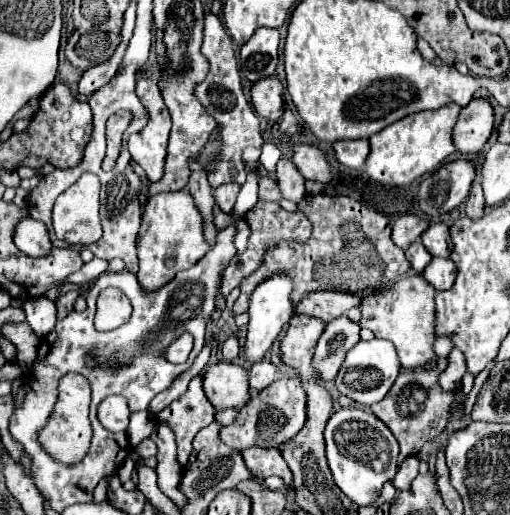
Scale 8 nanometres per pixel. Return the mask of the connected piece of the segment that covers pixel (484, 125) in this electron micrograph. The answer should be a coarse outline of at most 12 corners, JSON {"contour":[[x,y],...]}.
{"contour":[[472,98],[454,126],[462,154],[480,152],[494,130],[494,108]]}

